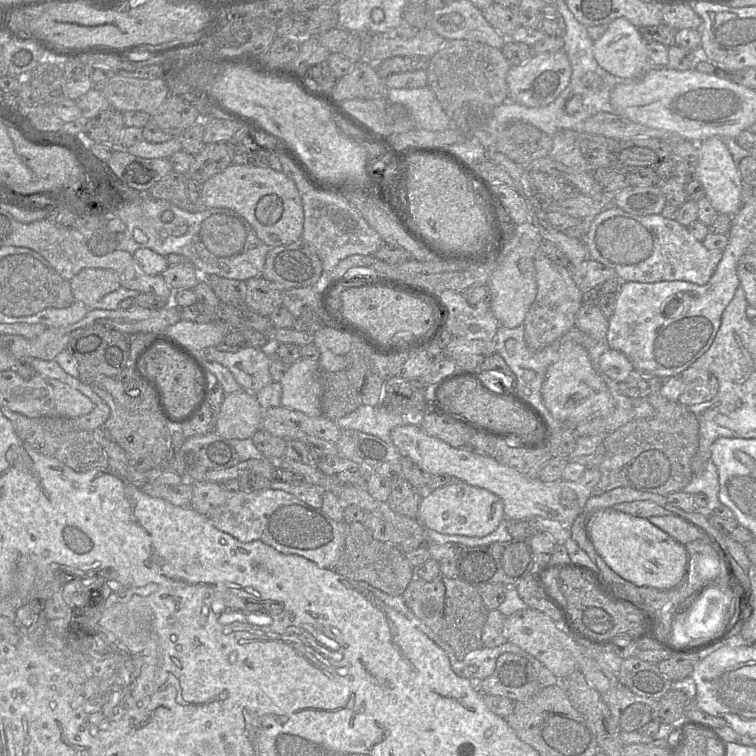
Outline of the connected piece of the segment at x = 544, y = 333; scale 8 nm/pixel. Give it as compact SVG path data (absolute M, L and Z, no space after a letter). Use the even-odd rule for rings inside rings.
M538 249L534 255L537 294L524 319L524 338L529 348L541 350L560 339L575 326L576 314L583 304L583 291L572 279L569 267L562 267Z

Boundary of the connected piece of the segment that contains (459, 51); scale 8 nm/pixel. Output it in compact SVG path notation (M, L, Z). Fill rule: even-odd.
M445 40L443 46L432 57L429 58L428 68L426 69L426 72L427 72L427 85L426 86L431 88L431 90L434 92L443 110L451 118L451 125L452 125L452 115L464 103L484 104L484 105L488 105L489 107L493 108L493 107L501 105L505 101L509 101L509 90L508 90L508 86L506 82L506 76L510 68L511 68L511 65L507 61L507 59L503 56L501 49L494 48L486 44L475 42L475 41L470 41L470 40Z

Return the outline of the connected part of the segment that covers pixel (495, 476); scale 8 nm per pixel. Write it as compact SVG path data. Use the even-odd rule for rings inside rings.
M405 424L394 428L391 442L402 457L416 462L423 471L433 475L449 475L471 486L482 488L497 495L503 502L505 519L528 519L542 517L571 526L583 512L601 473L598 467L587 467L576 481L559 479L543 482L530 478L517 470L499 463L490 455L481 455L464 447L452 447L448 443L427 435L418 424Z

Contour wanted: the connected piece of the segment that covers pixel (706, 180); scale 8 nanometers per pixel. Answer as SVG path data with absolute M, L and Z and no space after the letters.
M711 137L698 142L699 158L695 165L695 178L705 189L705 197L721 214L734 216L743 205L744 183L730 151L721 138Z

